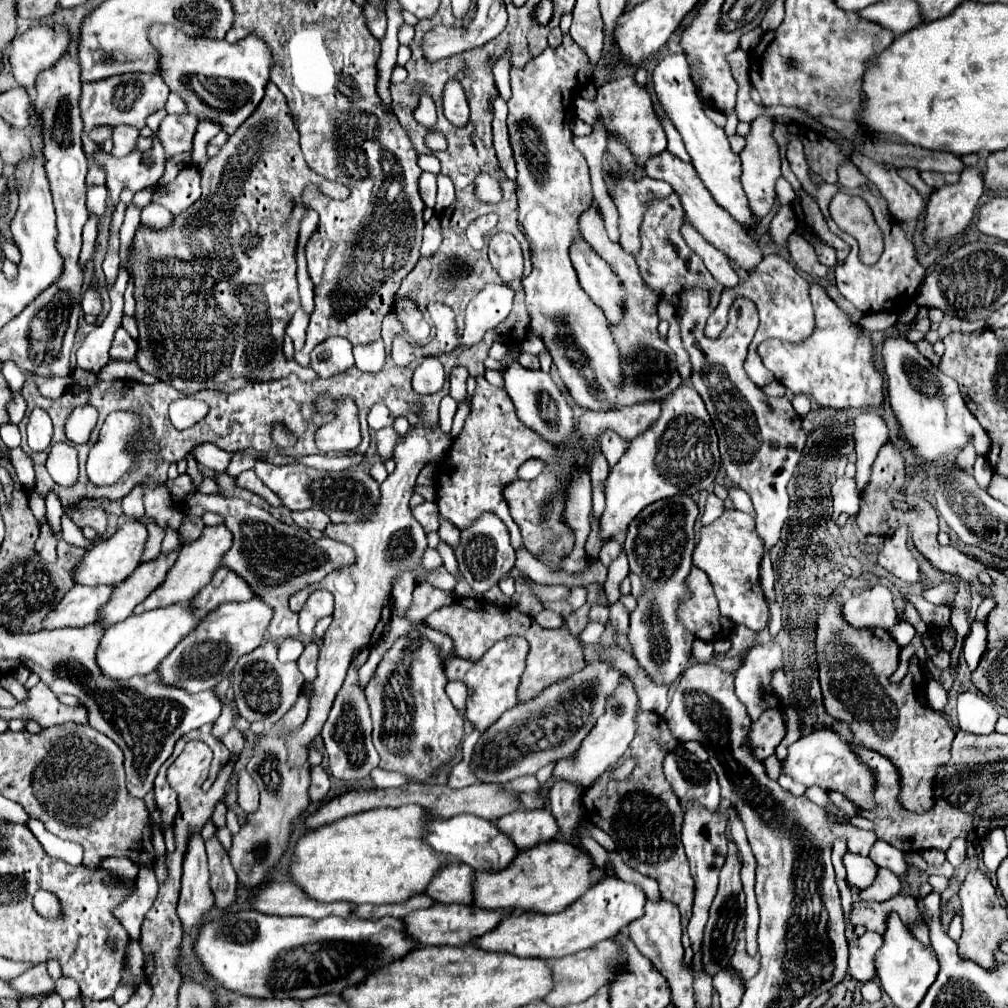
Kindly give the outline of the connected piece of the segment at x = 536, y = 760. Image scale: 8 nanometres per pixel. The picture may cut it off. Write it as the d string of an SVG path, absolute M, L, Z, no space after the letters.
M593 660L585 664L581 672L557 680L535 698L509 708L481 734L471 758L473 774L481 782L507 784L513 778L535 774L545 764L557 764L563 758L573 758L583 738L603 716L607 702L621 680L623 674L617 668L603 660Z

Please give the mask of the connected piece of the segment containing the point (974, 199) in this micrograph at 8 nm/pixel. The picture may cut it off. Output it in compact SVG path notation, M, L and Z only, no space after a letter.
M967 166L957 184L941 186L939 190L935 190L931 194L929 204L927 204L927 218L925 218L925 234L927 236L925 236L925 242L929 246L933 246L939 238L963 232L971 224L981 196L983 196L983 172L977 166Z

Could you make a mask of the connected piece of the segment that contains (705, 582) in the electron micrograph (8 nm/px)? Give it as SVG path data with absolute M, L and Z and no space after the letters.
M697 566L691 568L687 586L691 588L693 596L683 604L685 610L679 612L679 620L699 640L713 642L717 636L721 636L719 608L717 608L717 598L713 594L713 586L711 586L707 574L703 570L699 570Z

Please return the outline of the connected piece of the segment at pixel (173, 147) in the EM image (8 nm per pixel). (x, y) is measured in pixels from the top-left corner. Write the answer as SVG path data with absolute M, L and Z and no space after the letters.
M189 112L179 114L179 116L165 116L155 134L165 148L165 154L175 156L175 154L183 154L191 150L191 142L193 142L197 124L199 120Z

